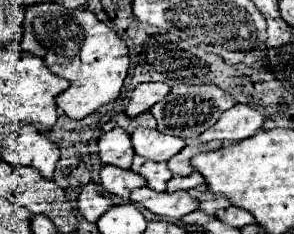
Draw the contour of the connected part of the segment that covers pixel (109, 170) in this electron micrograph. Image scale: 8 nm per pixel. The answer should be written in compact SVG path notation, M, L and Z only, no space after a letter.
M102 165L100 169L100 185L104 187L104 191L122 197L124 201L128 201L130 191L136 187L144 187L146 179L134 171L124 171L112 165Z

